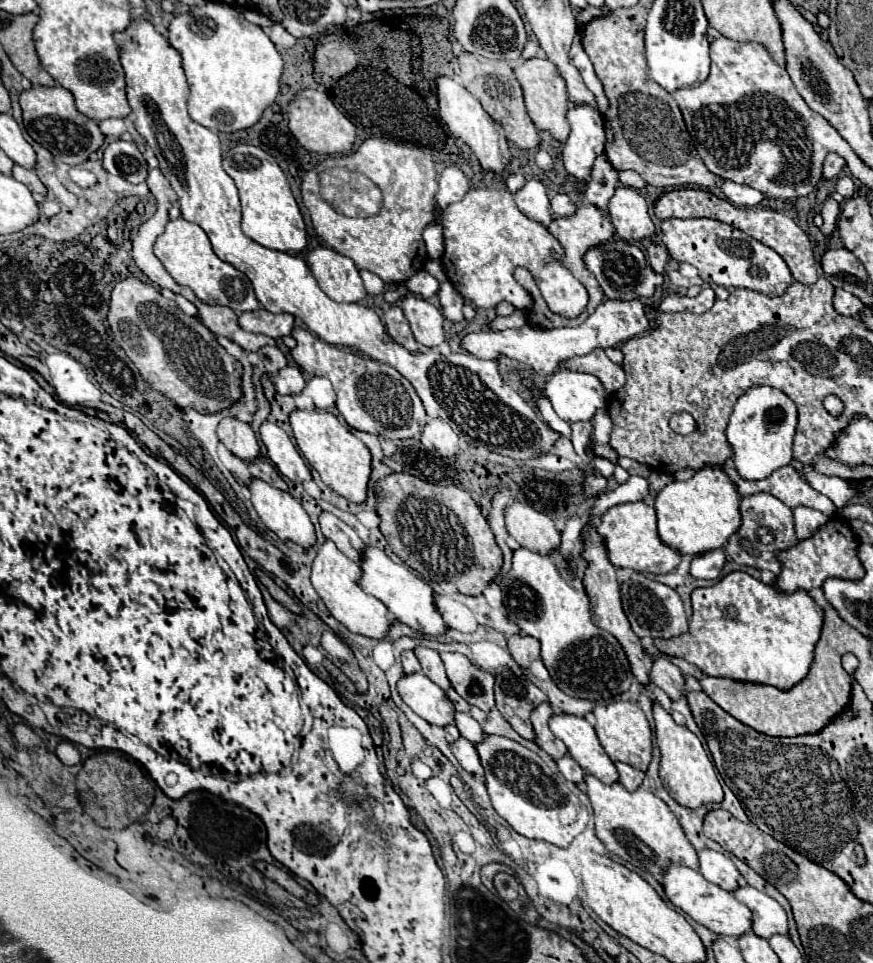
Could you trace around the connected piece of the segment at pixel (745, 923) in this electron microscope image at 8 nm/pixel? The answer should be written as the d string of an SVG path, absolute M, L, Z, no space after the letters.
M672 862L664 872L662 888L664 888L664 894L668 896L668 900L676 908L680 908L692 920L696 920L698 924L706 926L708 930L712 930L720 936L742 936L742 934L752 930L750 928L752 912L742 902L738 902L732 892L726 892L726 890L718 888L716 884L706 882L698 870L692 870L692 868L686 868L682 864Z

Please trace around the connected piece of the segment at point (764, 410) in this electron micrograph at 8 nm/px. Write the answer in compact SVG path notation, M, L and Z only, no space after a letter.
M750 388L744 396L738 398L728 428L726 440L732 450L734 468L744 480L764 480L774 470L788 466L792 460L792 440L798 422L796 404L776 388Z

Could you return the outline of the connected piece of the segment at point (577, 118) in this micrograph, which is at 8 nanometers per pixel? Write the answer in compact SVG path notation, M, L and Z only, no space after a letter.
M572 106L568 110L568 122L572 132L564 144L562 162L574 180L588 184L592 176L592 164L604 152L604 120L594 108Z

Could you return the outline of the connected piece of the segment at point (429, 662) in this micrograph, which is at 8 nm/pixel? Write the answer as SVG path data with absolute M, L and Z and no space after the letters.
M416 646L414 648L414 654L416 658L420 660L422 664L422 672L432 680L436 682L442 690L448 690L450 688L450 680L446 678L446 670L444 670L444 664L440 660L440 654L436 650L430 650L430 648L422 648L422 646Z

